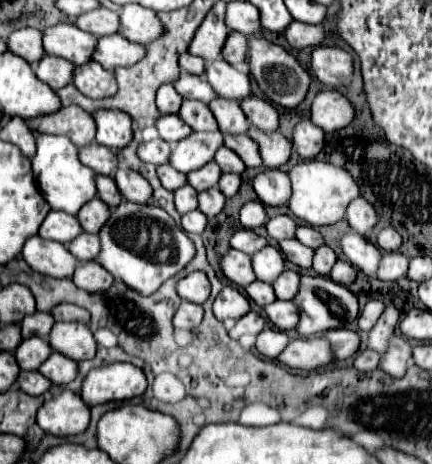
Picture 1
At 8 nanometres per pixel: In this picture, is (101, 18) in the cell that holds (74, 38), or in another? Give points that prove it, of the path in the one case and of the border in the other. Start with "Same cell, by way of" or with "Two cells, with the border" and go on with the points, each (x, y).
Two cells, with the border (73, 21), (79, 29), (87, 31), (87, 33), (91, 33), (91, 35), (94, 35), (96, 38), (98, 38)

